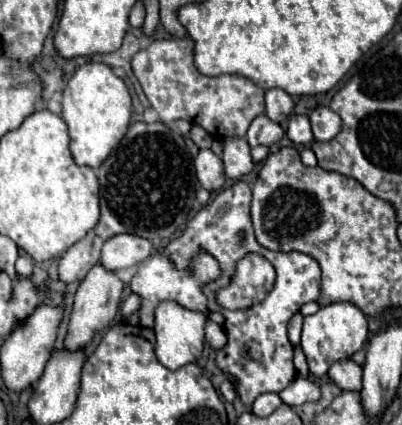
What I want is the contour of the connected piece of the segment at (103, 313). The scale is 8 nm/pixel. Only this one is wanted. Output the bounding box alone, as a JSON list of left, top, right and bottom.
[64,265,124,351]

